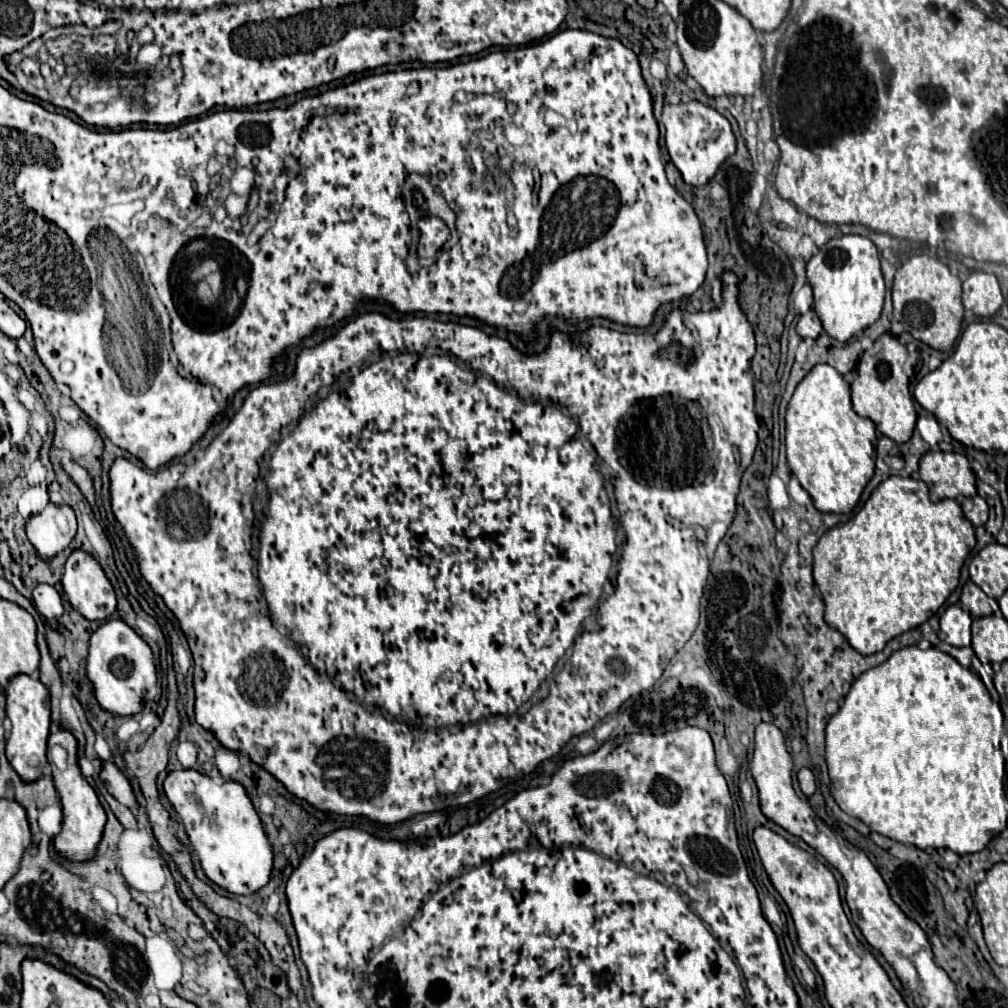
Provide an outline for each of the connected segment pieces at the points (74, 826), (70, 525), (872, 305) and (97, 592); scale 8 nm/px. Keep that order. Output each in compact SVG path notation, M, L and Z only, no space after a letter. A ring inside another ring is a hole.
M59 730L59 732L49 736L47 748L53 748L55 744L63 746L67 750L67 754L69 754L67 770L57 770L53 766L53 782L55 782L61 806L63 806L63 828L61 828L59 836L55 836L55 840L53 840L55 850L57 850L59 856L63 856L67 860L85 862L85 860L91 860L95 856L97 844L101 840L101 834L103 834L103 828L105 828L105 822L107 822L107 816L105 816L103 806L97 800L95 790L81 776L81 770L77 766L77 740L75 740L75 736L71 732L67 732L67 730Z
M49 504L39 516L27 522L27 538L35 548L35 554L43 562L51 562L61 554L77 532L75 514L69 506Z
M849 234L829 240L819 250L819 254L809 260L807 282L813 288L813 310L821 318L823 330L839 342L847 342L881 316L885 284L879 264L879 252L875 244L865 236Z
M75 550L67 562L65 562L65 574L63 574L63 592L67 594L69 604L87 620L105 620L109 618L115 608L117 608L117 600L115 600L115 592L113 586L109 584L109 580L105 578L101 566L83 550Z

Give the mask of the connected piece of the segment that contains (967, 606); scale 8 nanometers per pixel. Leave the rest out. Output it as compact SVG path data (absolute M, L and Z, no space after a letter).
M967 582L961 590L961 600L959 606L963 610L967 610L973 618L979 616L991 616L999 610L999 605L996 599L981 594L981 590L977 590L977 586L973 586L973 582Z

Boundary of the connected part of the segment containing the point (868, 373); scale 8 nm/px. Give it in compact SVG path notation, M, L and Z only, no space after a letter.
M891 332L881 334L871 350L865 350L859 358L857 368L853 370L851 382L851 402L853 410L859 416L865 416L875 422L877 430L901 444L907 442L915 430L915 406L909 392L911 376L914 376L920 355L914 343L901 344Z

